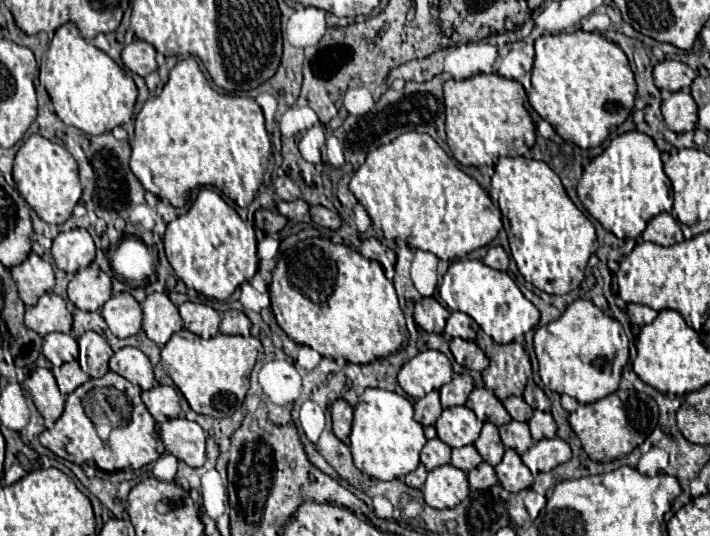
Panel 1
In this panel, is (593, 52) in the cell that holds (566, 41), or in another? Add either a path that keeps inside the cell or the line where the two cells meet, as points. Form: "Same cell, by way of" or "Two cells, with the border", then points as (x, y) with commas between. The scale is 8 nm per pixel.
Same cell, by way of (580, 44)

